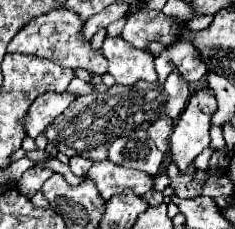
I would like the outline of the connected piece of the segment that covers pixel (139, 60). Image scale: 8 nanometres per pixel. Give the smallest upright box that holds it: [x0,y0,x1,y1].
[101,37,157,85]

